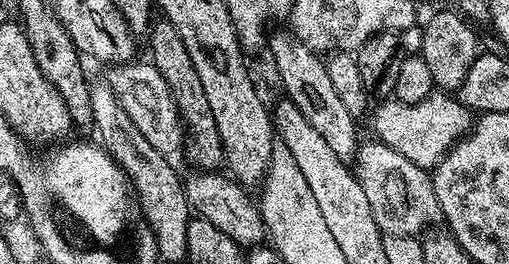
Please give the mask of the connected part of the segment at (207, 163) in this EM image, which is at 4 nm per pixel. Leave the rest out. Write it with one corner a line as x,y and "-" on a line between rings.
159,18
154,21
153,35
150,37
150,40
150,63
155,65
155,69
159,71
161,78
165,78
165,86
169,86
171,97
175,99
175,104
179,107
179,119
183,121
185,153
187,152
188,162
196,164
199,167
196,169
199,170
222,169
225,164
225,157
221,134
217,130
217,118
213,118
213,109
209,106
209,98
205,94
205,86
201,86
201,77
197,74
197,69
193,67
193,58
189,58
189,50
185,50
185,42
181,42
181,34
177,34
175,27
166,18

